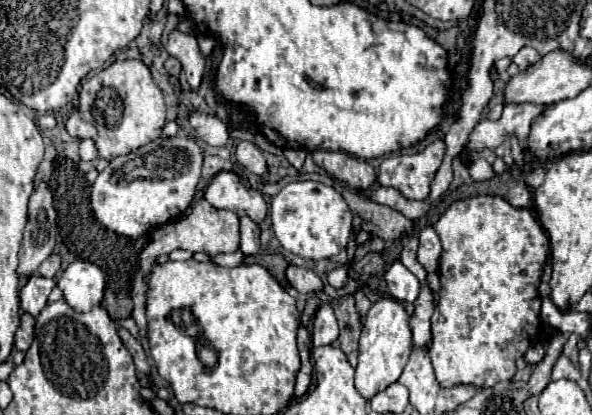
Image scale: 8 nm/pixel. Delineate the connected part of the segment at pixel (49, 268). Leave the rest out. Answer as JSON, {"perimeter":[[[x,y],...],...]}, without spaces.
{"perimeter":[[[50,254],[50,258],[46,258],[38,270],[40,276],[46,276],[46,278],[56,278],[56,274],[60,272],[60,262],[62,258],[58,254]]]}

